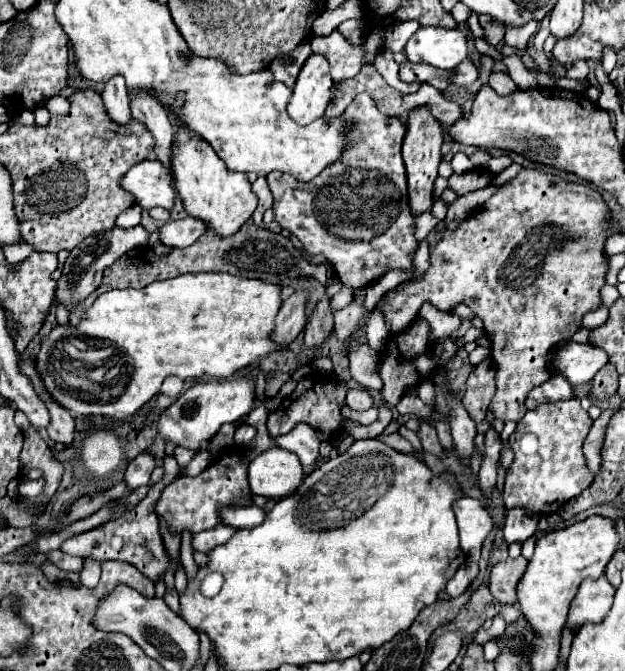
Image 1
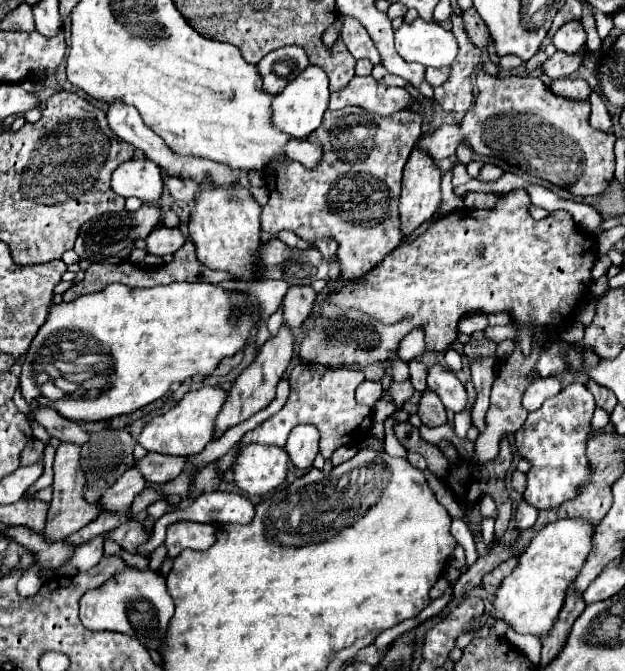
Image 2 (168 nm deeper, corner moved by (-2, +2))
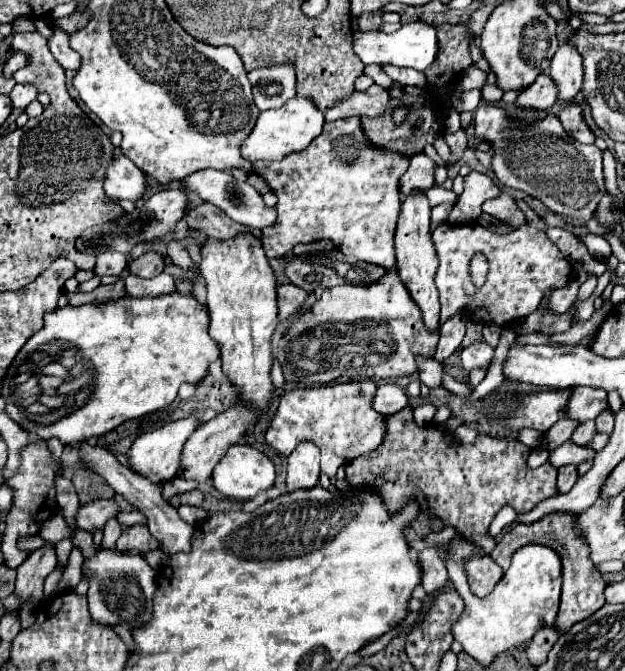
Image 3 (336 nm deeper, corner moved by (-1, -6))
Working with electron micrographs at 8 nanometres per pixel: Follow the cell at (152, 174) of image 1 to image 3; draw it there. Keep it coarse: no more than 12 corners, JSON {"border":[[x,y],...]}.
{"border":[[121,155],[107,167],[103,189],[111,199],[139,201],[145,175]]}

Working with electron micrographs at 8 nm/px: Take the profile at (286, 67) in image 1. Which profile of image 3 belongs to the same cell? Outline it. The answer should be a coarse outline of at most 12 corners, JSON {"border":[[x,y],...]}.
{"border":[[291,65],[249,73],[253,99],[261,111],[295,97]]}

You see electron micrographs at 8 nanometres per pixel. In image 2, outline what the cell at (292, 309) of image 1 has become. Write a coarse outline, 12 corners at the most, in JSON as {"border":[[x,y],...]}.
{"border":[[286,325],[240,373],[214,439],[276,397],[296,347]]}

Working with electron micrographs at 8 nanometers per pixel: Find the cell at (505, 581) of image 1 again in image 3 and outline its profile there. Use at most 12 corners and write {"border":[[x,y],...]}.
{"border":[[491,557],[465,561],[471,591],[485,597],[501,579],[503,569]]}

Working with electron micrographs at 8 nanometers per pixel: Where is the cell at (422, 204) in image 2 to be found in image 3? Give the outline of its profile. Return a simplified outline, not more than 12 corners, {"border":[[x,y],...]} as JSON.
{"border":[[423,193],[401,203],[397,273],[439,331],[439,259]]}

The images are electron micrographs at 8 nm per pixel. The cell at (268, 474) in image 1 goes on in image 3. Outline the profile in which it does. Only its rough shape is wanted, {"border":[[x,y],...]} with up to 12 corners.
{"border":[[235,443],[211,481],[225,497],[247,501],[273,485],[275,465]]}

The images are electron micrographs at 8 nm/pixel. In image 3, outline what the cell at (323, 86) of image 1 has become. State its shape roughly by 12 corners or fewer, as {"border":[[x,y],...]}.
{"border":[[293,97],[259,113],[241,145],[249,163],[303,151],[323,113]]}

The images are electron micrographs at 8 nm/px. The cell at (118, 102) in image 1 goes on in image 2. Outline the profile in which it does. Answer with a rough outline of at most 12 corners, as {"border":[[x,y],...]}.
{"border":[[112,101],[108,125],[172,175],[196,183],[210,175],[218,185],[236,185],[232,169],[182,157],[144,125],[130,105]]}

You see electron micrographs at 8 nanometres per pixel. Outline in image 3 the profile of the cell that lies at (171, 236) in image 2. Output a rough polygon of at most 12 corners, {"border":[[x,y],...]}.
{"border":[[145,253],[129,263],[129,273],[141,279],[157,277],[165,261]]}

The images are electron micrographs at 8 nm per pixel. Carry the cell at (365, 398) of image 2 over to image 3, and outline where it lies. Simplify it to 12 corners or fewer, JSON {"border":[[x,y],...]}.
{"border":[[393,383],[379,385],[373,409],[389,417],[409,405]]}

